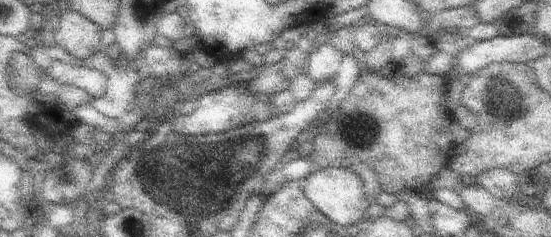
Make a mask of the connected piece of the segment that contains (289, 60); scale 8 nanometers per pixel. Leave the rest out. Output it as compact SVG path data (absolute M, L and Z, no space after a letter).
M292 48L284 54L284 58L278 64L264 64L258 70L258 76L250 84L250 90L260 98L268 98L274 96L278 92L288 90L290 82L296 76L302 76L308 72L308 50L304 48Z

